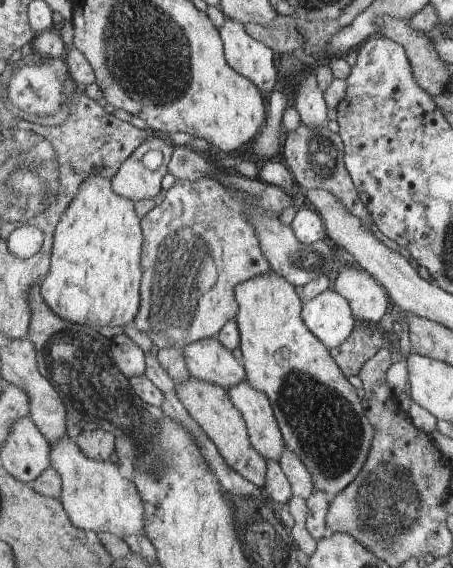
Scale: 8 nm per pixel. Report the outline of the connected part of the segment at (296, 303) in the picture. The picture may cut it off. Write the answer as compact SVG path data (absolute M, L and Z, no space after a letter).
M268 271L260 276L255 276L253 279L240 283L235 288L237 301L239 302L239 311L237 314L237 321L241 330L241 346L243 355L243 365L247 370L247 378L251 384L255 386L259 391L265 392L275 408L276 418L279 420L281 431L285 440L286 447L291 448L300 456L300 458L306 463L306 466L312 473L315 488L324 490L325 493L338 496L345 488L348 488L350 484L354 482L354 479L363 470L367 463L368 457L371 454L371 448L375 440L375 428L368 418L367 412L363 407L363 399L358 398L356 394L356 387L352 386L348 382L348 377L344 374L344 371L340 368L337 360L332 356L330 348L328 348L322 340L320 340L312 331L308 328L308 325L303 319L303 303L302 296L298 296L298 290L294 288L294 285L280 273L276 271Z

